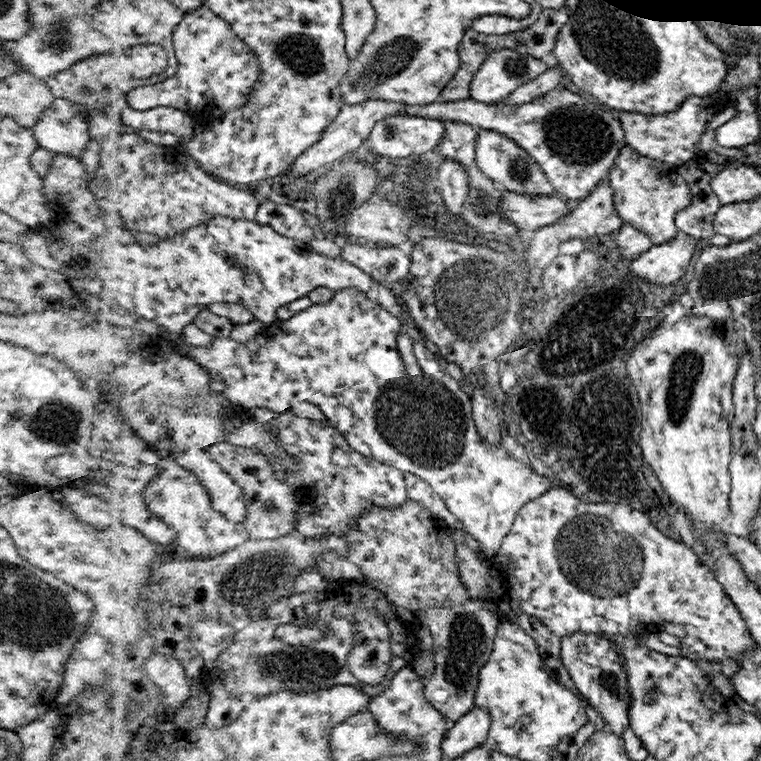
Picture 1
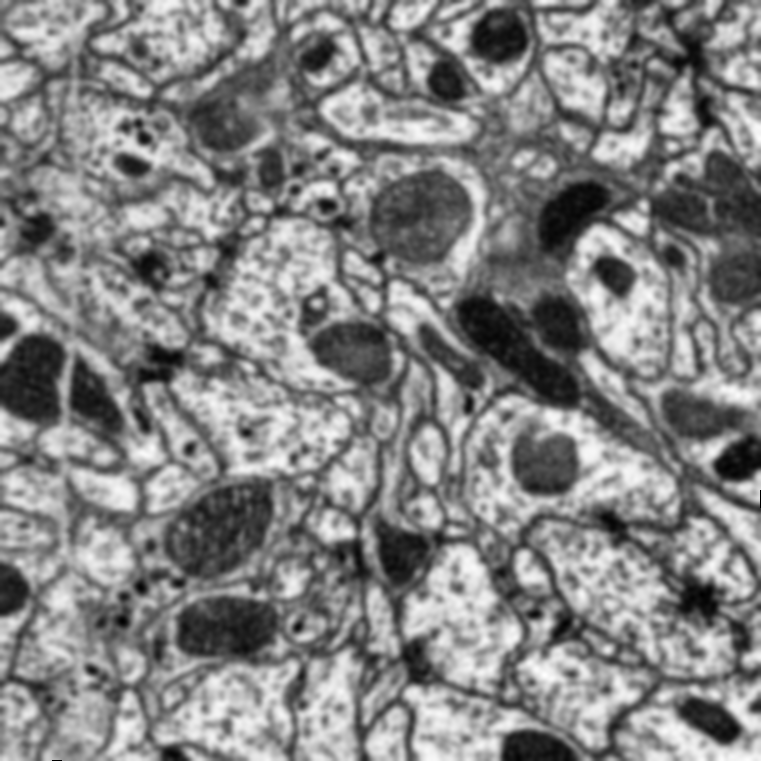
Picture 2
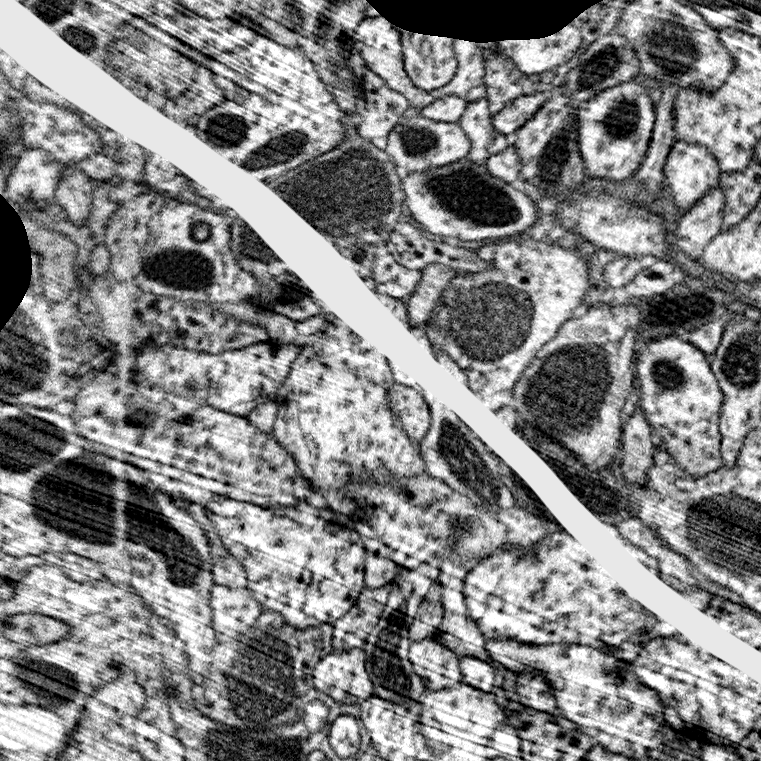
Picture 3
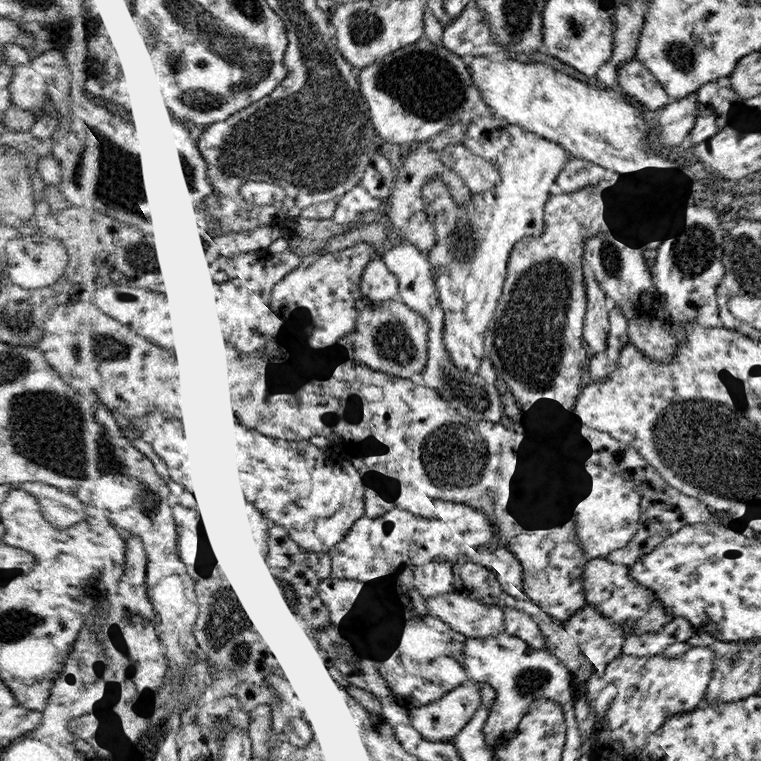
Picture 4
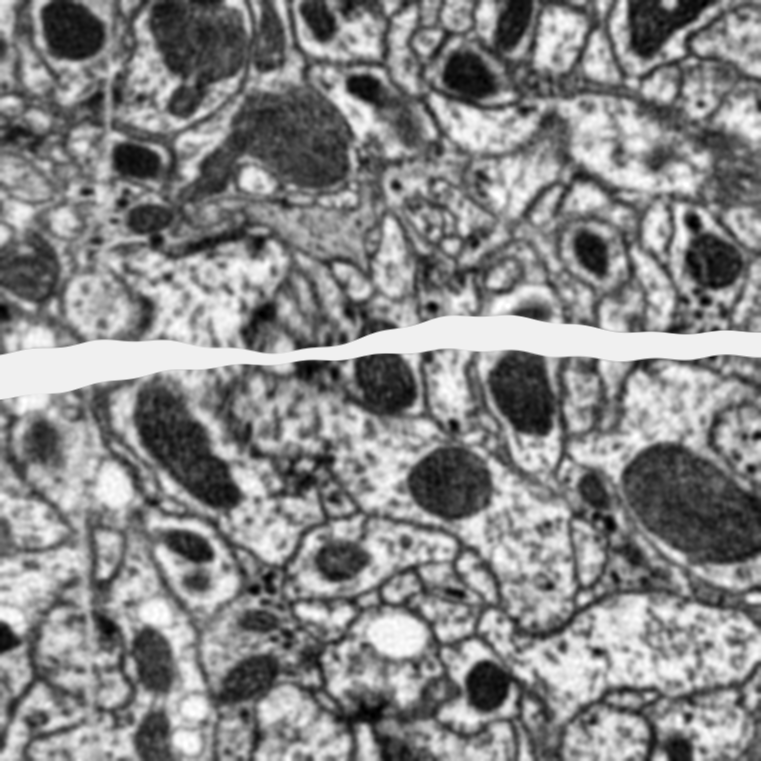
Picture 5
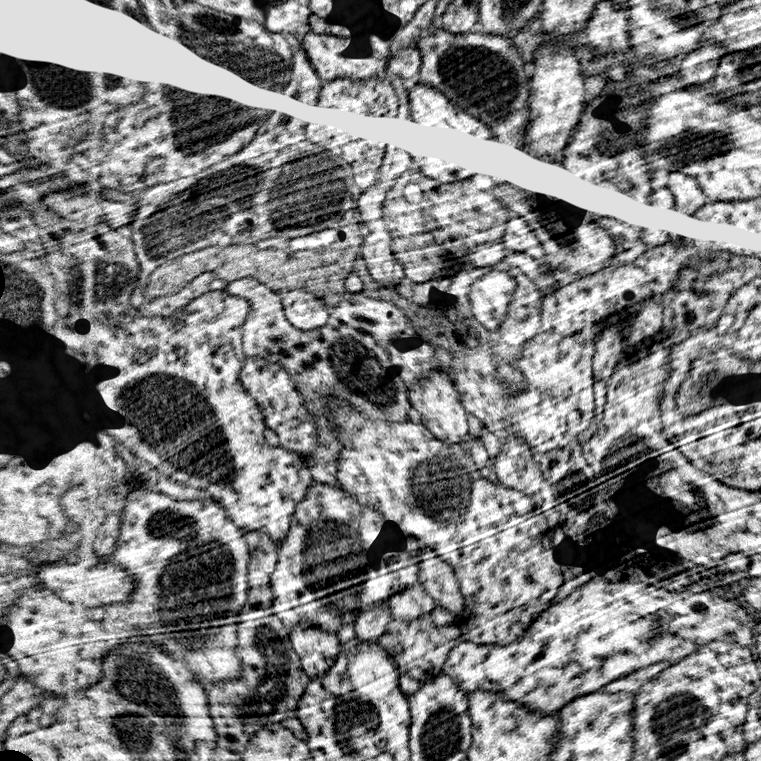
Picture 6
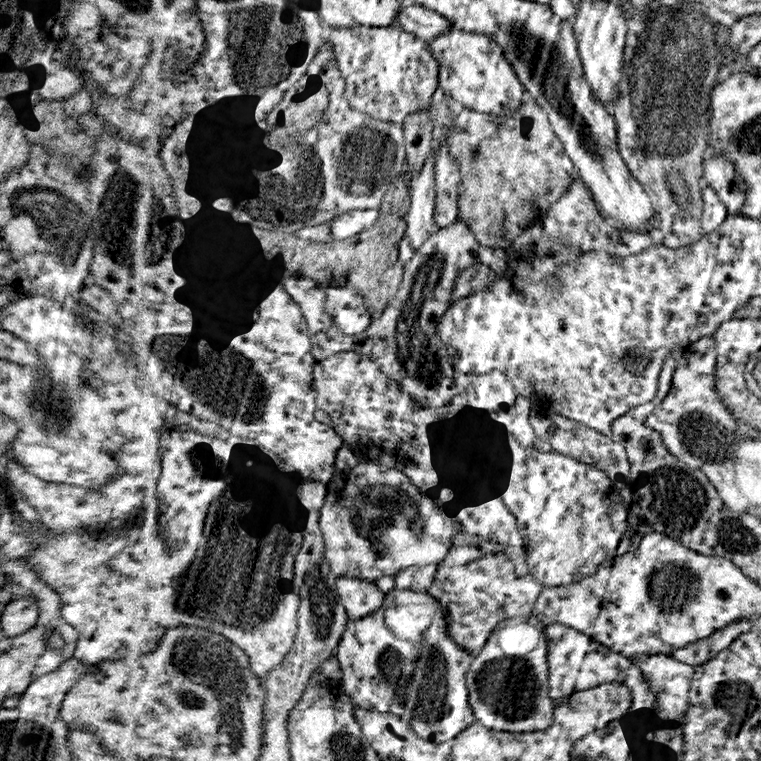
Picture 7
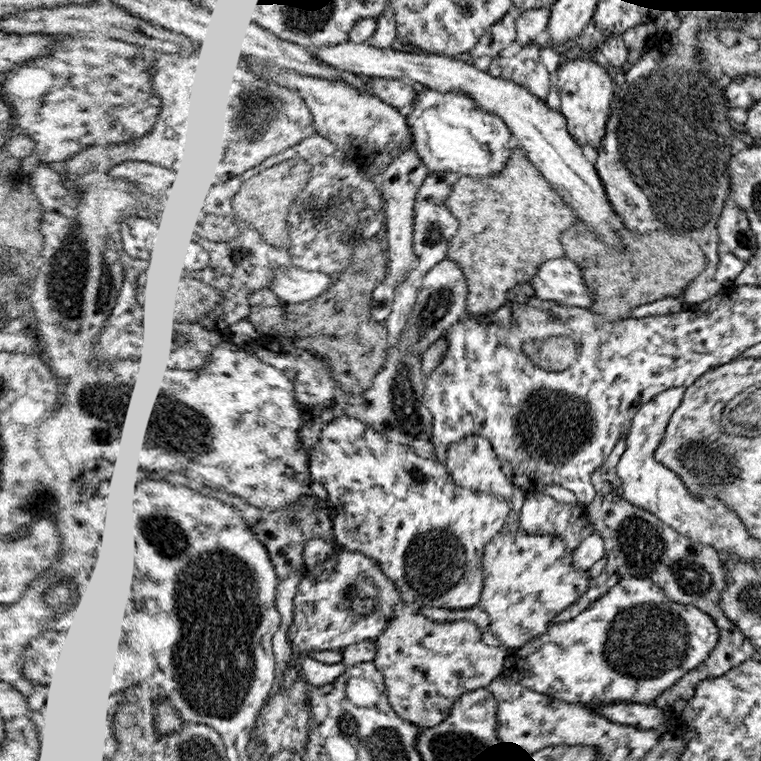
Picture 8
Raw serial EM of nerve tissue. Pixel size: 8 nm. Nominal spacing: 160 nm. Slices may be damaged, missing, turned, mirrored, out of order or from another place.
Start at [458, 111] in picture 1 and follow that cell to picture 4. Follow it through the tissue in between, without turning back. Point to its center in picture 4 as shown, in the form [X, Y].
[576, 27]

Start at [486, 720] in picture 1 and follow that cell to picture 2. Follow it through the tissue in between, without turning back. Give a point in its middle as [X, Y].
[385, 690]

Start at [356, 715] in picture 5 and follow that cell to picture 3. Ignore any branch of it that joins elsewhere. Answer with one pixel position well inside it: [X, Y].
[396, 732]

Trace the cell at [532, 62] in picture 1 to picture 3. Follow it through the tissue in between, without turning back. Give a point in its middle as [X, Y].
[519, 111]

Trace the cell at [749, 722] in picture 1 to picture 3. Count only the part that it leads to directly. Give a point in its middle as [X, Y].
[597, 692]

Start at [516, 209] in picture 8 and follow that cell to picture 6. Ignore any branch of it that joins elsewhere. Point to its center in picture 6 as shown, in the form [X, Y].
[465, 217]

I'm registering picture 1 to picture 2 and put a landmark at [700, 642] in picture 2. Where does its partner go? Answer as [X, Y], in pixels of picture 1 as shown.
[721, 747]

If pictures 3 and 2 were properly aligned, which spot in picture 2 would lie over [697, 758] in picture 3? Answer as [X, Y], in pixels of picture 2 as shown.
[696, 626]

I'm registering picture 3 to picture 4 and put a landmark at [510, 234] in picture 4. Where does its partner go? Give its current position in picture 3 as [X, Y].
[536, 321]

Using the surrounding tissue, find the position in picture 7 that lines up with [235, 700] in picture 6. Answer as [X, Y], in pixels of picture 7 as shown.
[283, 649]

